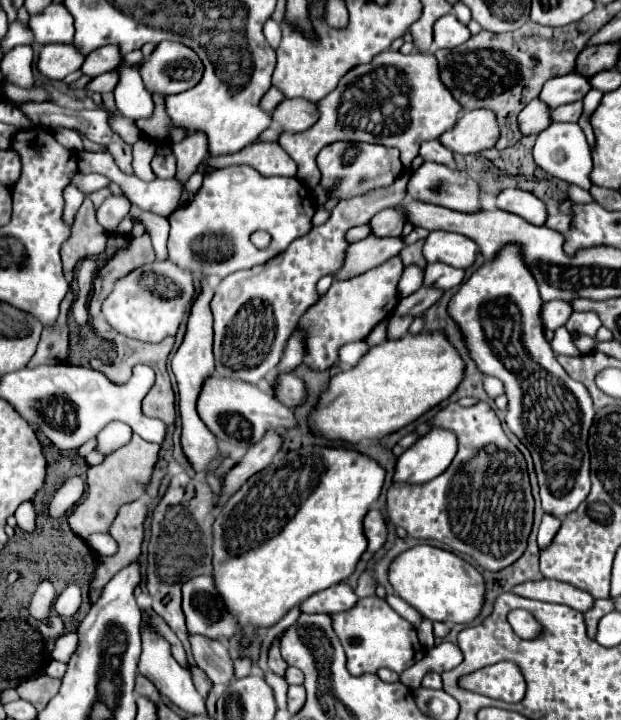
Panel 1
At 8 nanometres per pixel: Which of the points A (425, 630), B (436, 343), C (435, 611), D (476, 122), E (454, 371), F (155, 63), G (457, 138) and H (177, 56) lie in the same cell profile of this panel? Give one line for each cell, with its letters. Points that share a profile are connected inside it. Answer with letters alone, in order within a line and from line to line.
A
B E
C
D G
F H

